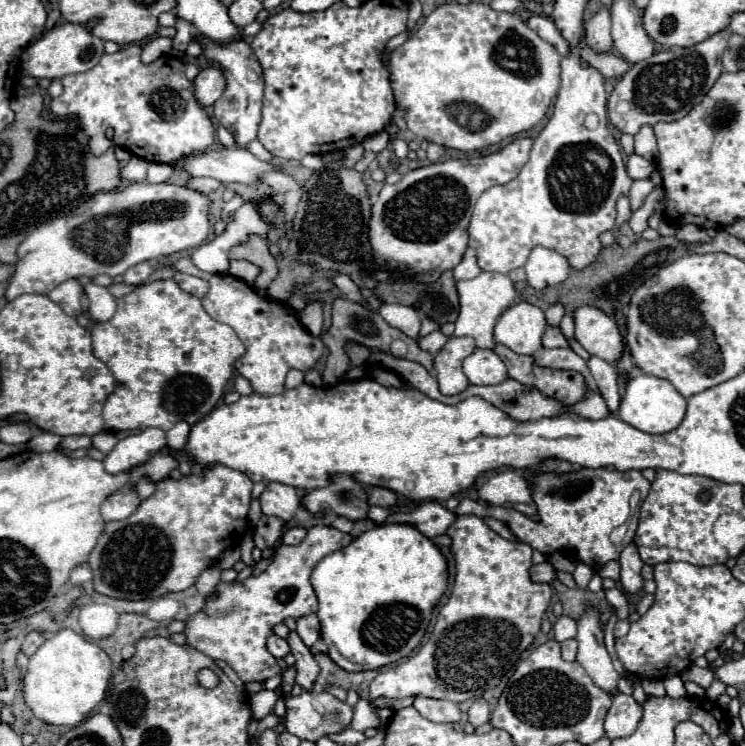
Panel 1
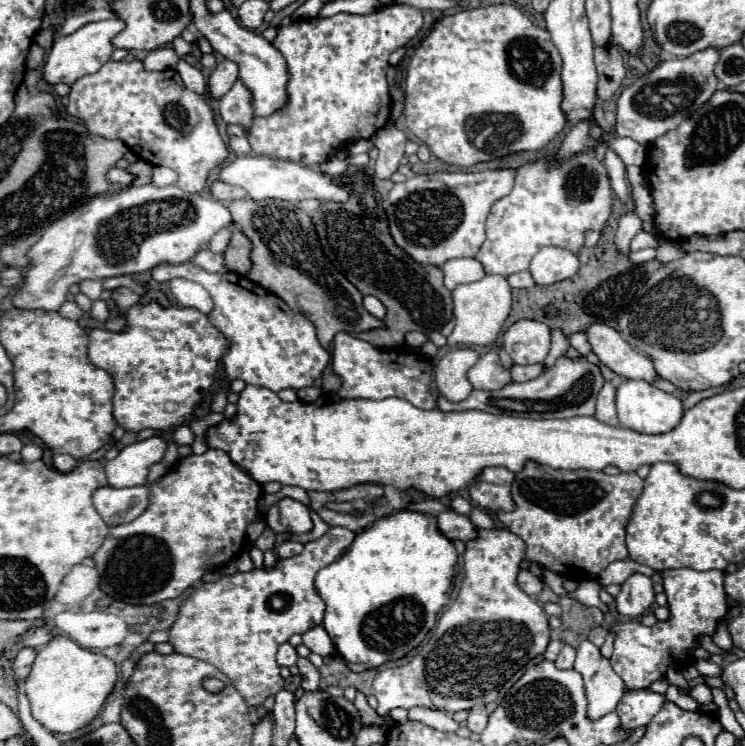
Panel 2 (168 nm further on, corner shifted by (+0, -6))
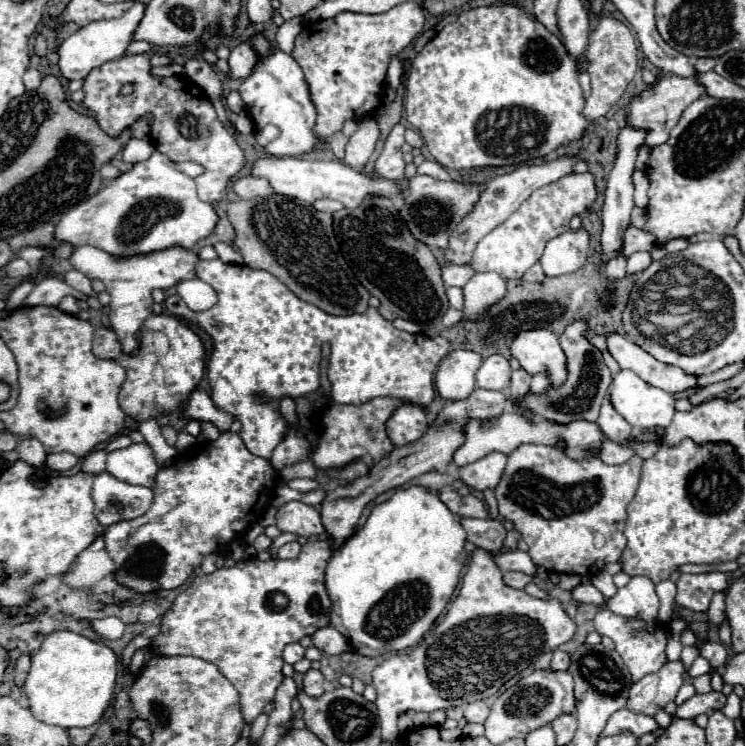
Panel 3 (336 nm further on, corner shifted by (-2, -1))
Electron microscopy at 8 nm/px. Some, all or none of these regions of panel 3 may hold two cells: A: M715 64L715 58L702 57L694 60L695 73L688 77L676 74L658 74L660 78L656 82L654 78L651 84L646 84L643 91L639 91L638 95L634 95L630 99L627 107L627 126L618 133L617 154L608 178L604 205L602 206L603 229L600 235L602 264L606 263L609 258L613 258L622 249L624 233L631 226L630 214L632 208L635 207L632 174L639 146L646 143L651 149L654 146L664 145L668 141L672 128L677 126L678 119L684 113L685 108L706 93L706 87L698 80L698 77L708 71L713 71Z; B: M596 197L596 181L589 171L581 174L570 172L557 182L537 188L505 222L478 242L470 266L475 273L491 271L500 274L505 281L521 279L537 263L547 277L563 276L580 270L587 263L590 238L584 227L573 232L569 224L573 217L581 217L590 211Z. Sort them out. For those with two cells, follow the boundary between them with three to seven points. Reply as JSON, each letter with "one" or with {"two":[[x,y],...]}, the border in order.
{"A":{"two":[[627,126],[630,125],[634,128],[642,129],[645,142]]},"B":{"two":[[570,231],[565,231],[552,237],[544,245],[538,260],[539,262]]}}

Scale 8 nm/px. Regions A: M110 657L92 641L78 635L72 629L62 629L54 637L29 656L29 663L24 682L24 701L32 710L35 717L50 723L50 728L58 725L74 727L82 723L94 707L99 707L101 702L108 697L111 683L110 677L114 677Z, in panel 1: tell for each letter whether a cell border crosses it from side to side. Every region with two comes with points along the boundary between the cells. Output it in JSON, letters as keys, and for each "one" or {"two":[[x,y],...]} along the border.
{"A":"one"}

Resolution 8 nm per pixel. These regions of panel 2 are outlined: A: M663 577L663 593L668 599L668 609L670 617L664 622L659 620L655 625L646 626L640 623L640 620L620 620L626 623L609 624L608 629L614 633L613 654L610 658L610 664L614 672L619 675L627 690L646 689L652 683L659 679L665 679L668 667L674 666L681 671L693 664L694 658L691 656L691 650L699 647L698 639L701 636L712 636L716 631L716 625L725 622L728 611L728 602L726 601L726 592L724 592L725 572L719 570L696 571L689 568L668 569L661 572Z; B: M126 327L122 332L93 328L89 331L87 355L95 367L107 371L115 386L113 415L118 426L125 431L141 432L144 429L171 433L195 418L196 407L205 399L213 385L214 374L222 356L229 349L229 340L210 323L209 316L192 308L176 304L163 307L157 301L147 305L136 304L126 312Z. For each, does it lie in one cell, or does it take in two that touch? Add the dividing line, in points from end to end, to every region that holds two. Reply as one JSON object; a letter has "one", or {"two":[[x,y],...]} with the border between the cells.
{"A":"one","B":"one"}

